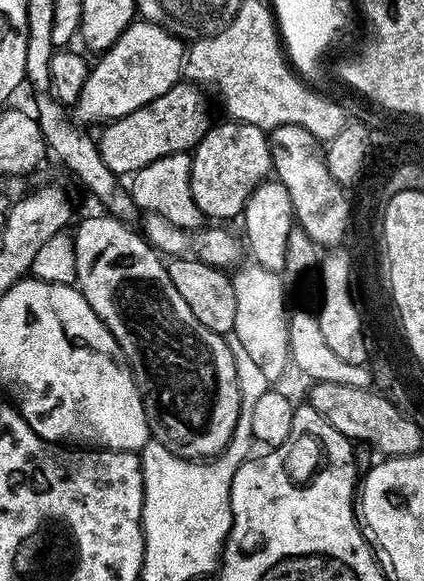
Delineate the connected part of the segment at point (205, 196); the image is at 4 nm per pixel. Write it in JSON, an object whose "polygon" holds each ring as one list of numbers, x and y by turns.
{"polygon":[[225,122,229,124,214,123,207,135,197,143,191,155,191,198,195,198,195,206,199,206,202,217,211,219,213,222,229,222,242,215,245,204,250,194,259,185,270,179,273,172,273,159,269,149,269,138,266,129,259,126,251,126,240,122]]}

